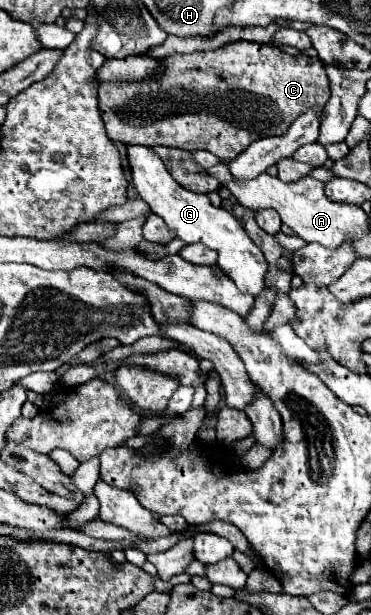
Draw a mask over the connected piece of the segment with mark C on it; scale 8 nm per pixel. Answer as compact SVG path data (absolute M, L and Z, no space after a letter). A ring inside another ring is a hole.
M230 42L224 44L216 50L206 50L206 52L192 52L192 54L172 54L168 58L164 58L164 76L160 78L152 78L146 82L132 82L132 84L122 84L122 82L106 82L98 88L98 108L100 108L100 116L106 128L106 134L112 142L122 142L122 144L140 144L140 146L168 146L168 148L180 148L180 150L208 150L212 154L216 154L220 160L230 162L234 160L238 154L242 154L254 140L260 138L268 138L268 136L280 136L288 130L288 126L300 116L304 114L304 110L310 110L312 106L316 106L316 110L320 110L320 118L324 116L324 104L330 98L330 82L324 70L324 64L320 62L320 58L310 58L310 56L290 56L274 46L268 44L258 44L258 42Z

